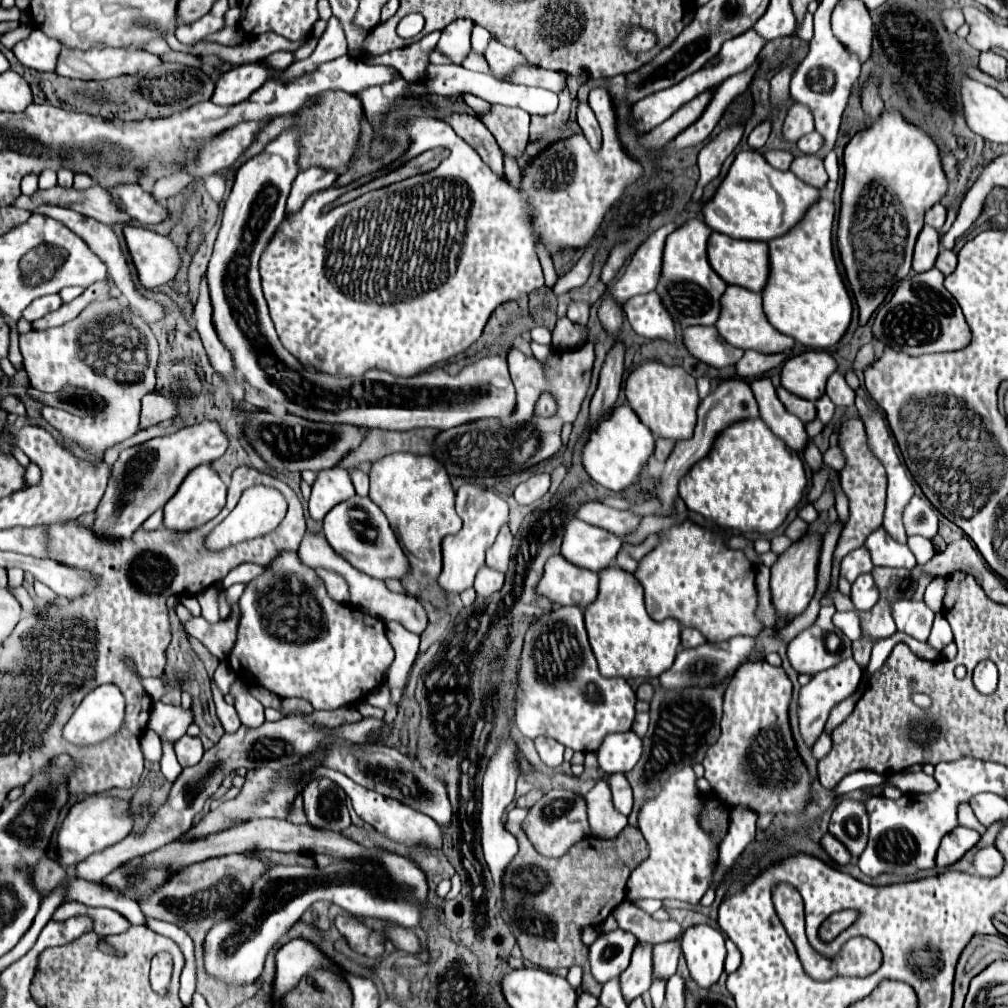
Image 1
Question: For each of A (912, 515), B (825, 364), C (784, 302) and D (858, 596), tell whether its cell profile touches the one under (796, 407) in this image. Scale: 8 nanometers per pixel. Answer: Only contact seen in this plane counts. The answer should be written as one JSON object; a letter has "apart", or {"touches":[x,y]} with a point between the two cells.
{"A":"apart","B":{"touches":[797,394]},"C":"apart","D":"apart"}

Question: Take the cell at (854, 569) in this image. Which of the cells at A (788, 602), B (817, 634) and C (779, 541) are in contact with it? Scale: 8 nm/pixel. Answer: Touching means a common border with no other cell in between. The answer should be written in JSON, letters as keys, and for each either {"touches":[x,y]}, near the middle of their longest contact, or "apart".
{"A":"apart","B":"apart","C":"apart"}

